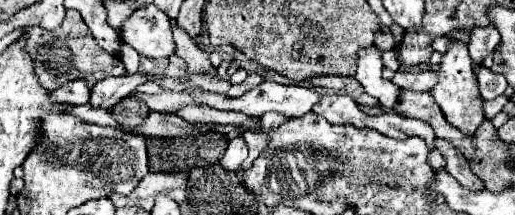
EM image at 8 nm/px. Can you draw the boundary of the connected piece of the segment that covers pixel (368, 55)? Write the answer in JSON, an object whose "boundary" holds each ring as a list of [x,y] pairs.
{"boundary":[[[371,46],[357,52],[357,74],[355,78],[361,82],[365,92],[381,102],[383,108],[393,108],[397,104],[397,94],[401,92],[399,86],[395,86],[391,80],[383,78],[383,60],[381,52]]]}

